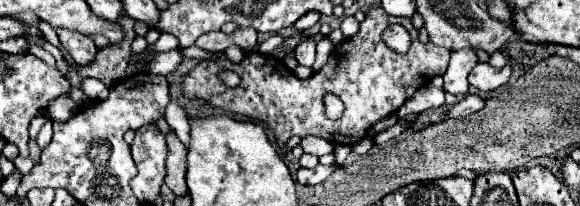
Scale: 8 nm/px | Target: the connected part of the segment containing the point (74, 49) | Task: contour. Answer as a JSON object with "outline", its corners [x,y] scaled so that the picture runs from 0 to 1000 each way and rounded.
{"outline":[[[97,141],[97,170],[110,238],[121,257],[128,306],[134,316],[155,316],[169,257],[159,180],[141,170],[134,150],[117,150],[117,141]]]}

